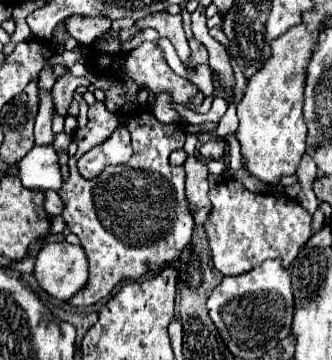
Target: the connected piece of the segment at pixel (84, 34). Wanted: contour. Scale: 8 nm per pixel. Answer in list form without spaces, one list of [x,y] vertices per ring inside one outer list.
[[[69,16],[65,20],[67,32],[79,42],[89,46],[95,38],[99,38],[101,34],[105,34],[105,30],[111,28],[111,20],[105,16]]]

